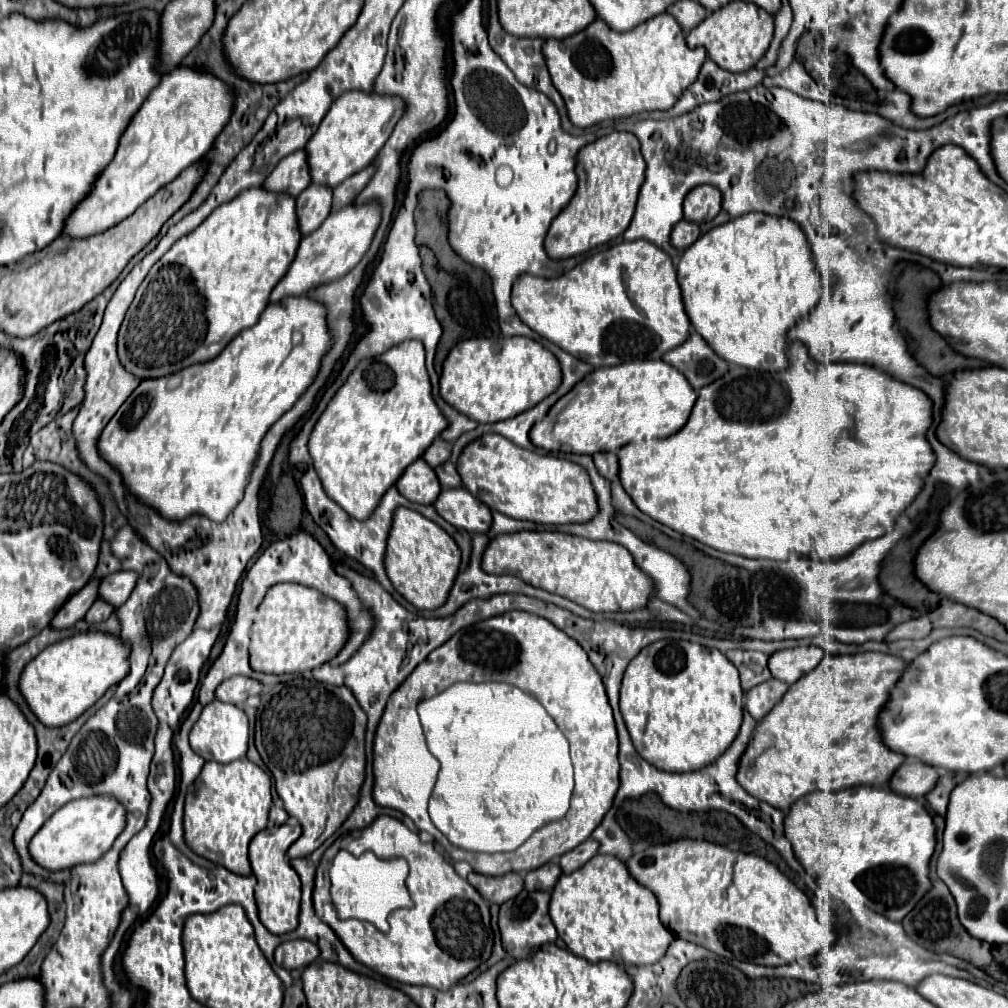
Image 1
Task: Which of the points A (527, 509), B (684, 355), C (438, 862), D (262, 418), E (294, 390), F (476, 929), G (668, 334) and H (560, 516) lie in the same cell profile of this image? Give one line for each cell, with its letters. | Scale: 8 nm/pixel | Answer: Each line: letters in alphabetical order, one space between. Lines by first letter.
A H
B
C F
D E
G

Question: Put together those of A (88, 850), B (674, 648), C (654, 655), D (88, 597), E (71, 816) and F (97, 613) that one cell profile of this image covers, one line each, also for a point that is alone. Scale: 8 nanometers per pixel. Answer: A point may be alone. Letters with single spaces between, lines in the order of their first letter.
A E
B C
D
F

